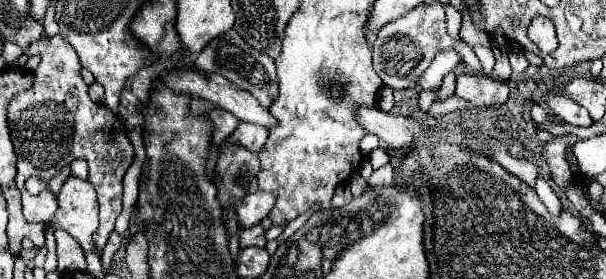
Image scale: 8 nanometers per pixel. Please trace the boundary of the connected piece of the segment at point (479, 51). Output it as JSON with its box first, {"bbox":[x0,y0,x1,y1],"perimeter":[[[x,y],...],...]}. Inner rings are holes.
{"bbox":[474,45,494,75],"perimeter":[[[478,45],[478,47],[474,47],[474,53],[476,53],[476,57],[478,57],[480,63],[482,63],[482,73],[484,73],[484,75],[490,75],[492,69],[494,69],[494,51],[488,49],[488,47]]]}

